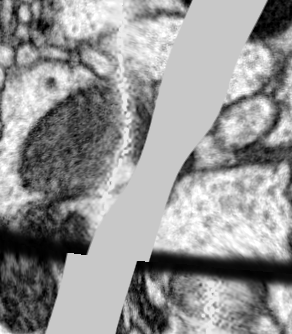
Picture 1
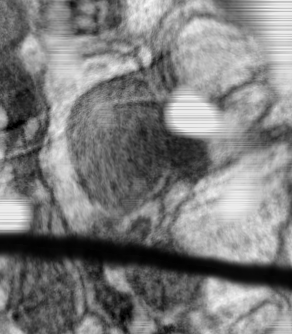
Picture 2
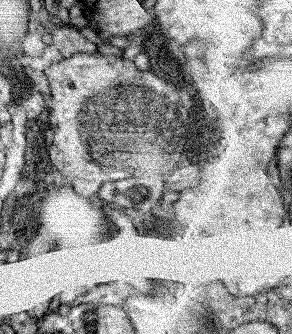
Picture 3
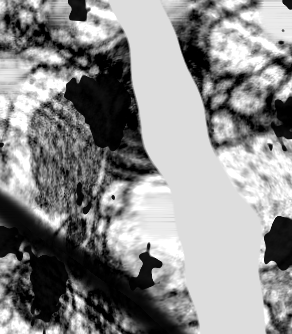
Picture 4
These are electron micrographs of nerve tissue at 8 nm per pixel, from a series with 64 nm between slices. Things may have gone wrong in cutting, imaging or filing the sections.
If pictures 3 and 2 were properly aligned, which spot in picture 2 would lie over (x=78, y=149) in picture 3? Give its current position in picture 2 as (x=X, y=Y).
(x=66, y=164)

